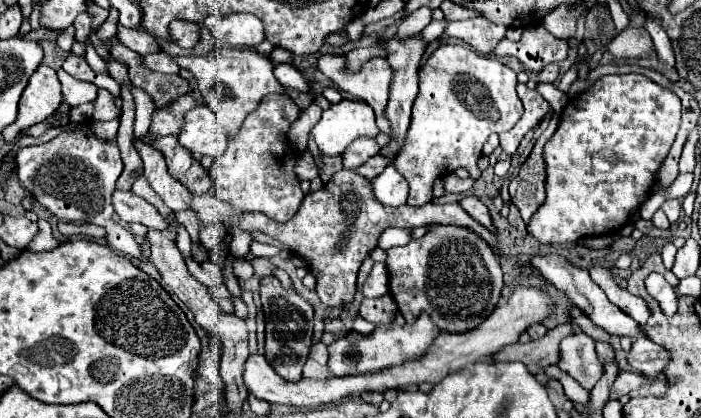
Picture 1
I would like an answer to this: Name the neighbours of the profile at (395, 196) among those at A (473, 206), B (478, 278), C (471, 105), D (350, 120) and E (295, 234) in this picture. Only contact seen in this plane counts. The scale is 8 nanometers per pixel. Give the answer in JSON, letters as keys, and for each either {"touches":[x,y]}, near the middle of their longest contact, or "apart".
{"A":"apart","B":"apart","C":{"touches":[404,178]},"D":"apart","E":{"touches":[381,202]}}

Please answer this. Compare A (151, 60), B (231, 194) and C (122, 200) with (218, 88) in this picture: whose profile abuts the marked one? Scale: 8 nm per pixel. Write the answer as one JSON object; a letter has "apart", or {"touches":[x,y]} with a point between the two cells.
{"A":{"touches":[174,62]},"B":{"touches":[254,110]},"C":"apart"}

